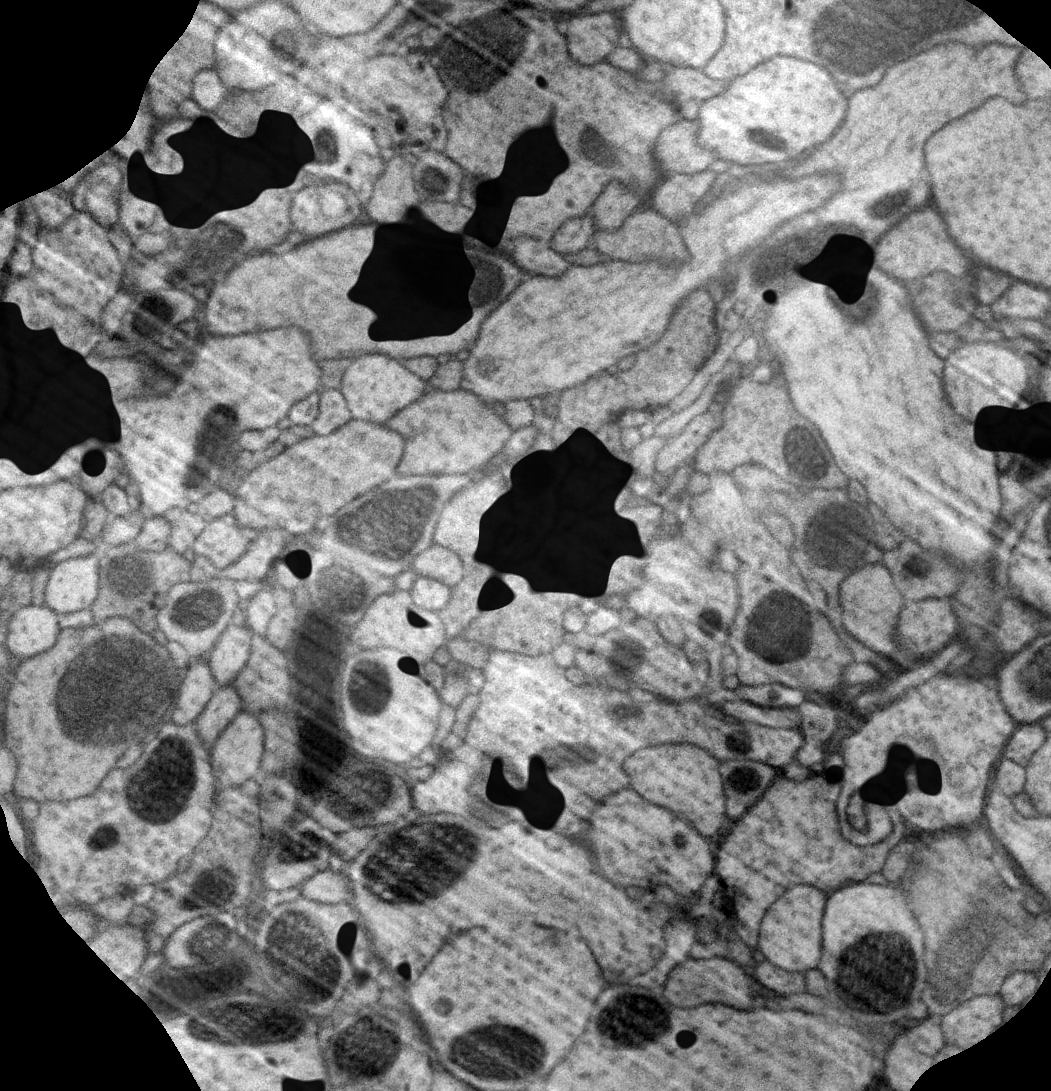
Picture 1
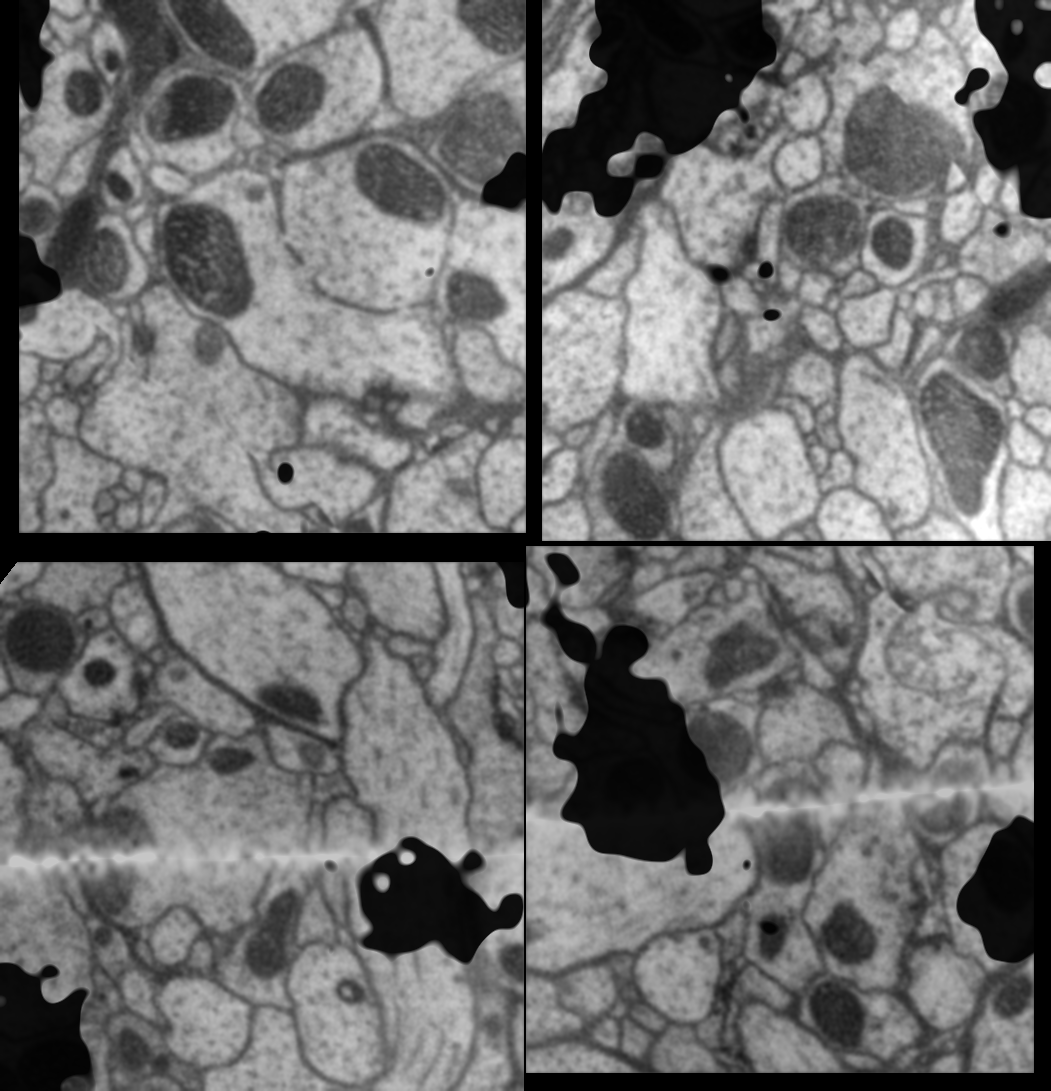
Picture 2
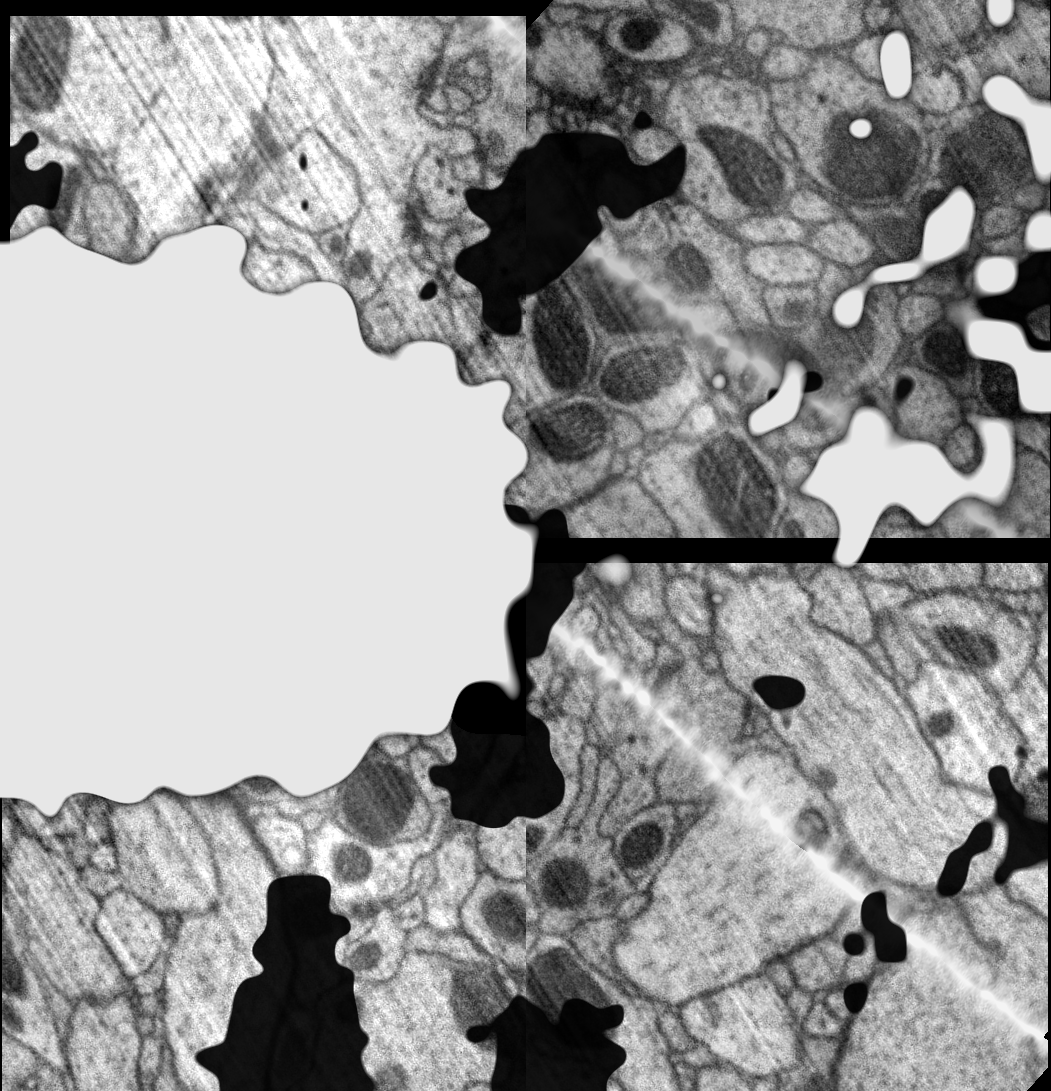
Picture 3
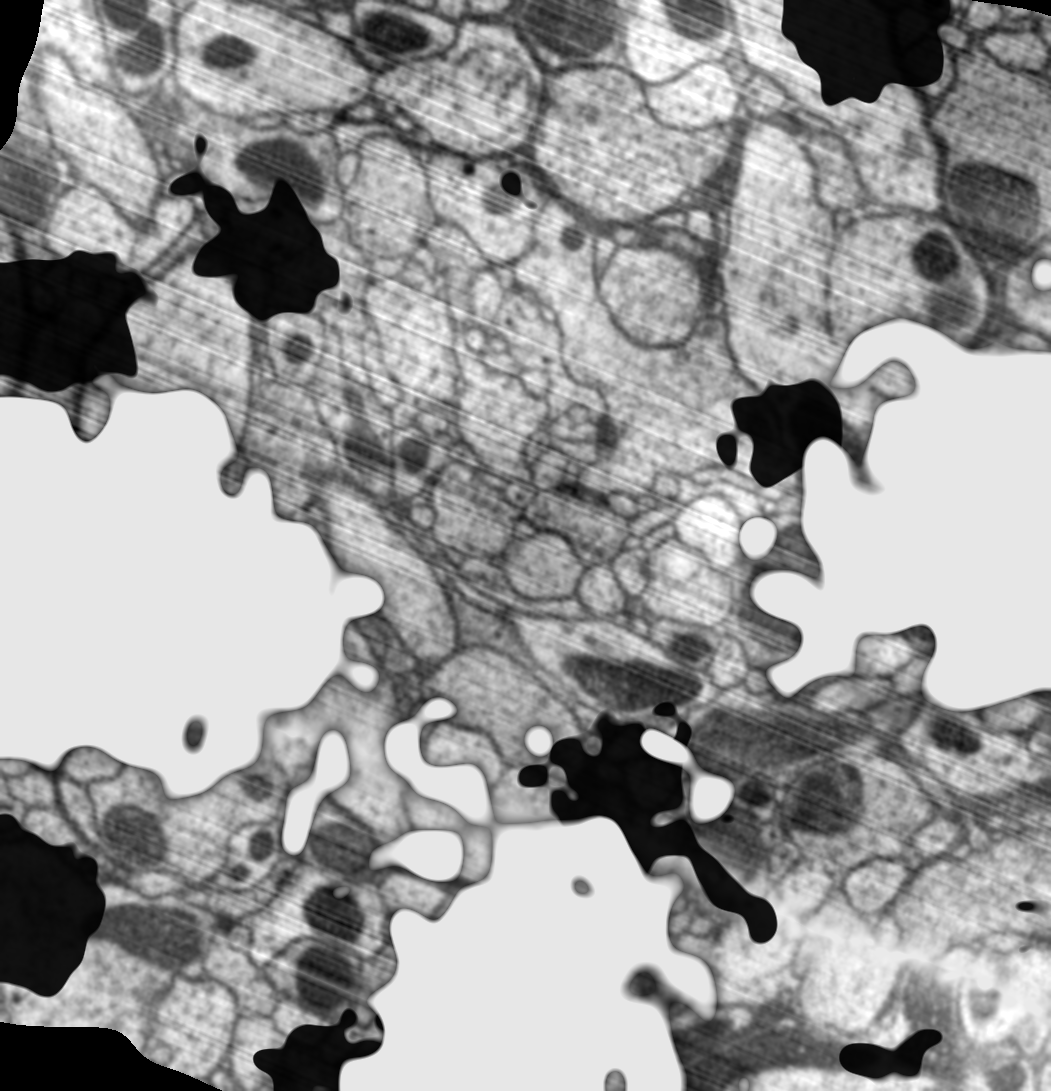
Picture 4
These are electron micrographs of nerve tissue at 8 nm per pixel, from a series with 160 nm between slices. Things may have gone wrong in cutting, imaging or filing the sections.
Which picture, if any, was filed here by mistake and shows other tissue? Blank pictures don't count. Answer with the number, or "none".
none

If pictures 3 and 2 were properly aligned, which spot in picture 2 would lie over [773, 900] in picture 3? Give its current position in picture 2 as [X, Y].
[569, 916]

